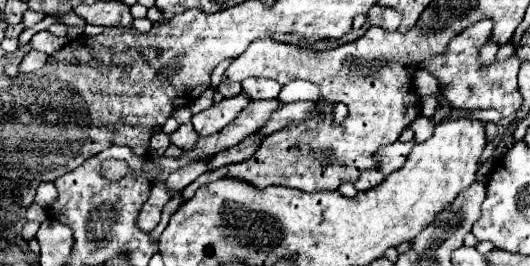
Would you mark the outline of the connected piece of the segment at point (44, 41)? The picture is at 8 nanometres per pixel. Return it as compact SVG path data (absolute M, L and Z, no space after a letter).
M46 30L36 33L31 38L29 44L32 49L42 51L47 55L50 55L66 45L66 38L56 37Z

